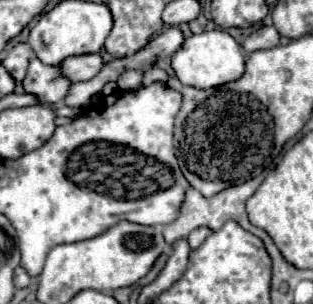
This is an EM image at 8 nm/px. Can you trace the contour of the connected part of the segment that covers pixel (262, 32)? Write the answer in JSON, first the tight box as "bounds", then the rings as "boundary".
{"bounds":[243,26,279,54],"boundary":[[[261,26],[257,30],[253,30],[247,40],[243,42],[243,50],[247,54],[255,52],[255,50],[267,50],[267,48],[273,48],[279,44],[279,32],[273,28],[273,26]]]}

